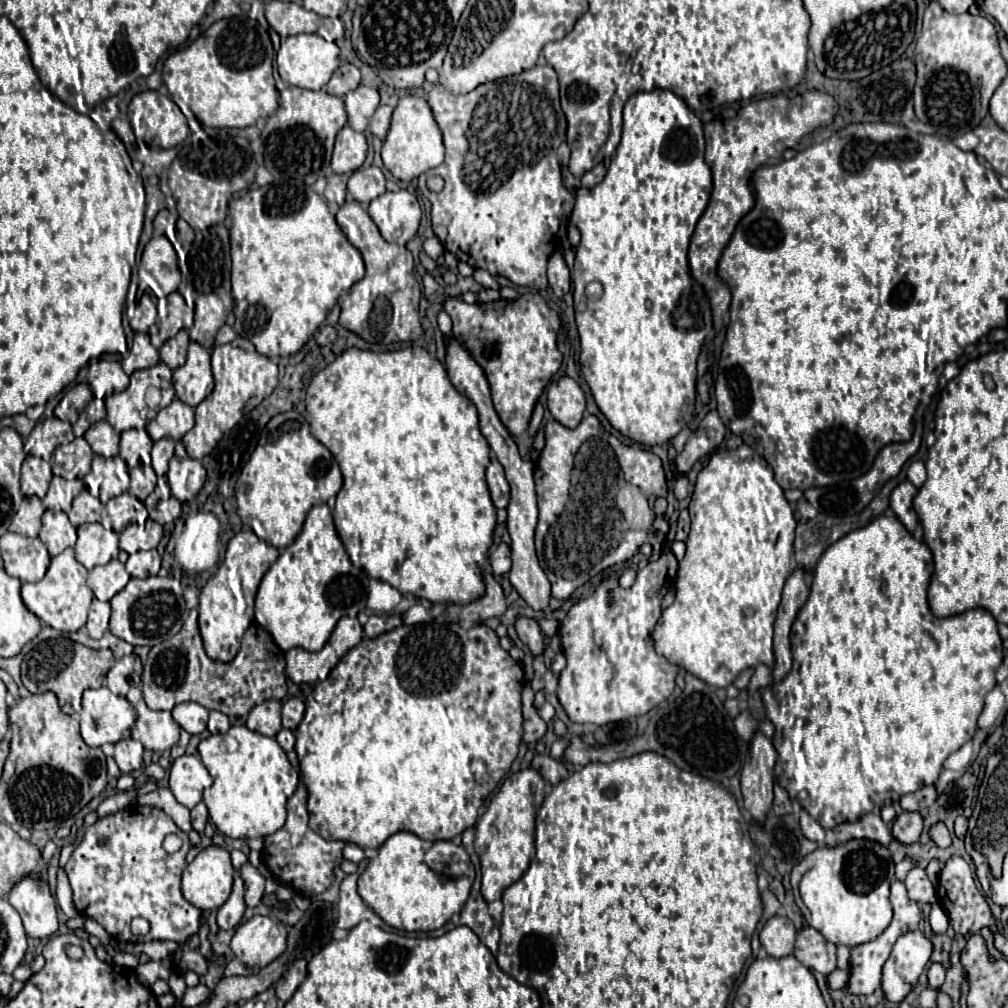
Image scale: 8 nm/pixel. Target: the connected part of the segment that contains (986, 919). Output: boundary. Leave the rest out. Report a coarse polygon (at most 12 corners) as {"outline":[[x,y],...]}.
{"outline":[[951,856],[937,896],[957,934],[993,926],[973,872]]}

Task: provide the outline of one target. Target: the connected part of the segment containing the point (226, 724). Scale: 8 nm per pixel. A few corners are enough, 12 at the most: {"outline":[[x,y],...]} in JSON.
{"outline":[[209,712],[209,732],[223,734],[231,722],[223,712]]}

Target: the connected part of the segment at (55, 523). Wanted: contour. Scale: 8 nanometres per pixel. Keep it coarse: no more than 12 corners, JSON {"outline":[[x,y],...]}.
{"outline":[[47,510],[39,540],[51,556],[75,546],[65,512]]}

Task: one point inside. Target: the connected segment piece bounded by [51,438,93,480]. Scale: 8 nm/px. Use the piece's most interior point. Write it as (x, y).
(83, 454)

